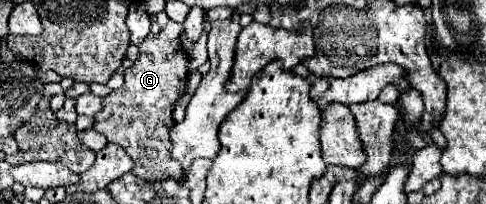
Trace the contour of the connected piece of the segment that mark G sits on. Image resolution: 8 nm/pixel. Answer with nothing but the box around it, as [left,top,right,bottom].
[94,21,190,181]

